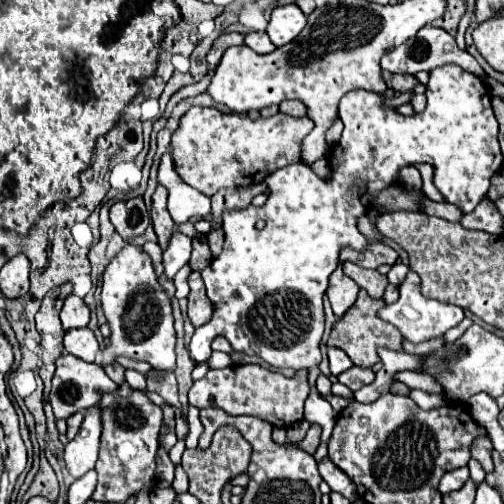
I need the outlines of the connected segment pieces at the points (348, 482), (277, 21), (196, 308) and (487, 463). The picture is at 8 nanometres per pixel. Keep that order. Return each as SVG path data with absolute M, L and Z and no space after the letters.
M330 459L320 461L320 463L318 463L318 469L320 469L322 479L330 485L330 489L332 489L332 491L336 491L336 493L344 495L350 503L354 503L354 501L358 499L358 493L356 493L356 487L354 487L352 479L350 479L344 471L336 469L336 465L332 465L332 461L330 461Z
M288 3L288 5L278 5L272 11L270 23L268 23L268 37L276 47L282 47L290 43L306 25L306 15L300 11L298 5Z
M200 273L190 275L190 295L188 295L188 317L194 327L200 327L212 317L212 303L206 297L206 289Z
M478 435L478 437L474 439L474 443L472 443L472 457L482 463L482 467L484 467L486 473L492 471L492 457L490 457L490 451L492 451L492 441L490 441L490 437Z

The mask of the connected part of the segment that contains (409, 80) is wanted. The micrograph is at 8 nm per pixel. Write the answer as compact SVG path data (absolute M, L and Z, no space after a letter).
M382 71L382 79L384 79L386 87L396 91L396 93L412 91L418 85L418 81L412 75L394 75L394 73L388 73L388 71Z

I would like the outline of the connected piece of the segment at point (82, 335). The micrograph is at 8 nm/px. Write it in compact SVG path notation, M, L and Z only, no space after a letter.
M88 327L68 329L64 335L64 349L70 355L76 355L84 361L94 361L96 353L98 353L98 341Z

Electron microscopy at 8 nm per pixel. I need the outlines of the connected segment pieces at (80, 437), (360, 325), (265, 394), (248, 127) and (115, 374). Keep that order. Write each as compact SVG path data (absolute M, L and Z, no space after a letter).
M92 407L92 411L84 417L84 423L80 425L78 435L64 447L64 461L66 471L72 479L80 479L90 469L94 469L98 459L98 447L100 447L100 407Z
M362 289L358 293L356 303L346 311L346 315L342 319L338 319L334 323L330 339L328 339L328 347L340 347L352 359L352 363L358 365L358 367L372 367L374 363L380 361L378 353L376 353L378 345L388 345L392 349L400 349L402 347L400 331L392 323L380 321L380 317L376 317L380 305L384 305L384 303L382 301L372 301L368 297L368 293Z
M230 365L226 369L208 371L206 377L196 381L188 391L188 401L198 409L204 405L218 405L228 415L252 415L274 427L288 427L302 419L308 395L310 383L306 373L298 371L294 377L284 377L282 373L272 373L260 365Z
M190 107L172 135L172 161L184 183L212 197L218 189L260 183L276 169L298 163L302 139L312 127L308 117L294 119L284 113L252 121L236 113L222 113L214 107Z
M118 363L106 365L104 367L106 374L112 379L117 385L124 381L125 369Z

